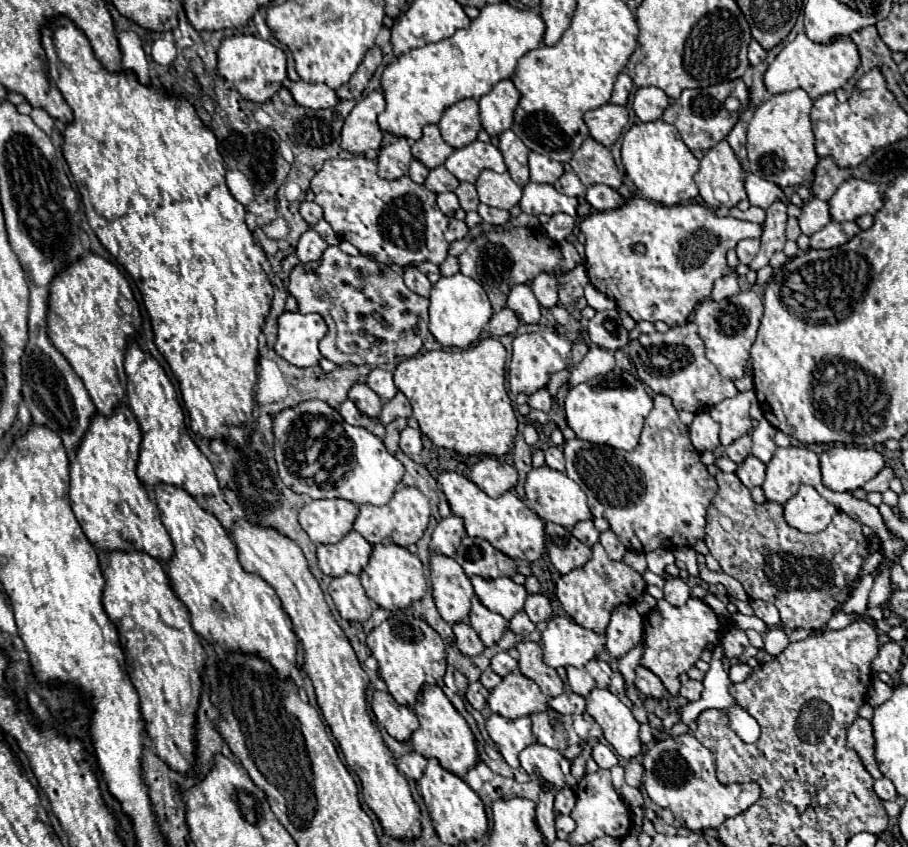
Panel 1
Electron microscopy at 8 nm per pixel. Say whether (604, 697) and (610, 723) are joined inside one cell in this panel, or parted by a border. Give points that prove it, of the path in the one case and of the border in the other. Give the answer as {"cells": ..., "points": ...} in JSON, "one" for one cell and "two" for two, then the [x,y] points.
{"cells":"one","points":[[601,713]]}

